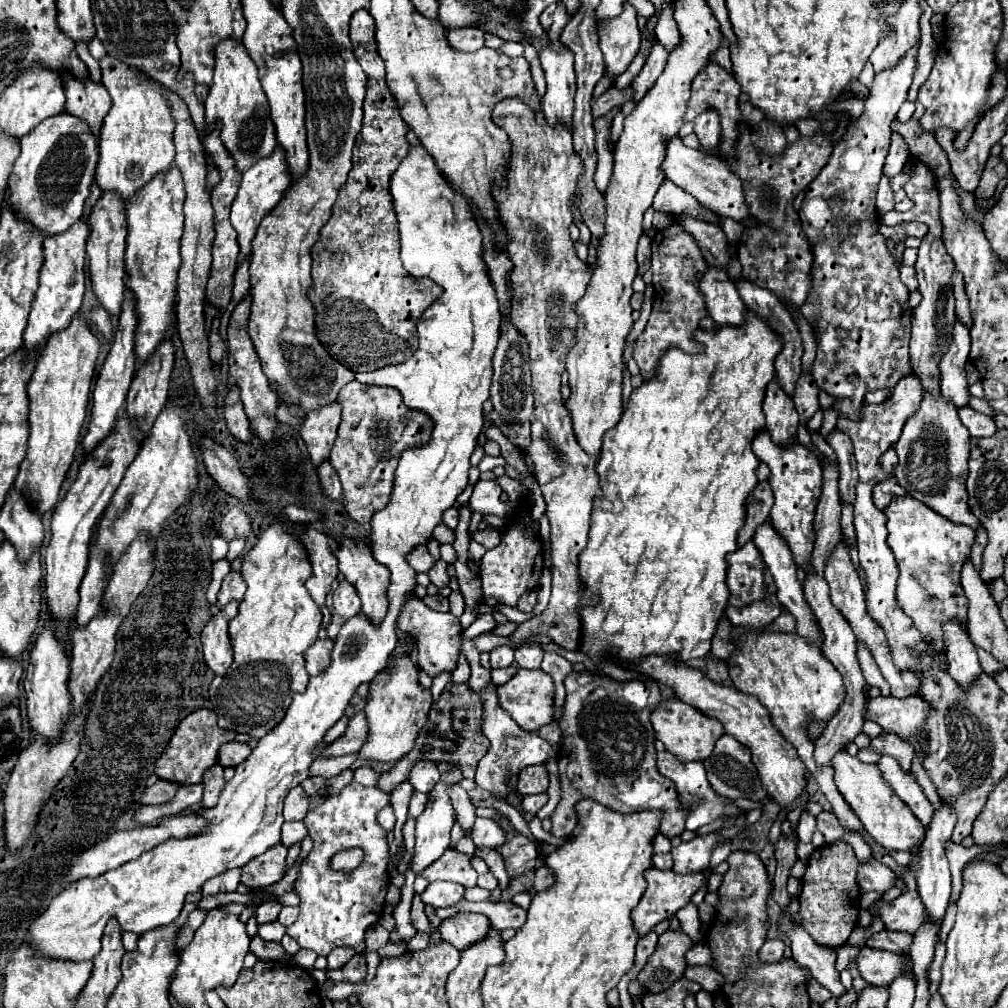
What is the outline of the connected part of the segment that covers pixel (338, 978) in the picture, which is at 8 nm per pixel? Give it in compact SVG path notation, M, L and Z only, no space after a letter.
M356 954L342 968L328 970L326 976L332 982L352 982L352 984L358 984L358 982L362 982L366 978L366 958L362 954Z

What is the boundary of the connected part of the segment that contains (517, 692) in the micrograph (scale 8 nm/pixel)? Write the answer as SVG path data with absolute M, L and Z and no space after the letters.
M518 670L512 680L498 686L498 698L500 706L526 732L536 732L554 720L554 682L548 678L548 674L544 674L544 670Z

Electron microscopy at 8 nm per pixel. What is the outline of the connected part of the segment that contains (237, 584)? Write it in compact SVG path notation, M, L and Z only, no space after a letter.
M232 570L232 572L222 580L216 606L218 606L218 608L224 608L230 600L242 600L242 598L244 598L244 592L246 592L246 582L244 582L242 574Z

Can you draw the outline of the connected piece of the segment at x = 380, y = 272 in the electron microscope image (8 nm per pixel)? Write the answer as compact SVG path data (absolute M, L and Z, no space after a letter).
M358 10L350 22L350 42L354 48L354 56L358 62L364 62L368 72L368 86L366 86L366 100L364 100L364 122L362 130L356 138L352 170L348 180L342 184L338 192L338 200L332 210L332 218L324 224L320 240L312 248L312 292L310 302L316 310L316 336L328 350L332 358L336 358L342 366L348 366L352 372L368 372L376 368L384 368L388 364L400 364L408 360L416 346L416 322L422 312L432 306L438 296L442 294L440 286L436 286L430 278L414 280L402 268L398 258L400 242L396 238L396 214L392 214L392 198L388 198L388 182L396 170L396 166L408 154L408 140L406 132L408 126L404 124L394 96L390 94L384 70L372 68L372 56L378 56L378 46L374 40L374 20L368 10Z

